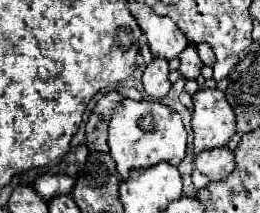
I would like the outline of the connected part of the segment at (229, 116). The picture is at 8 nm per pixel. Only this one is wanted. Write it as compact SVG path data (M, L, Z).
M202 89L194 97L194 151L226 145L236 131L236 115L220 89Z

